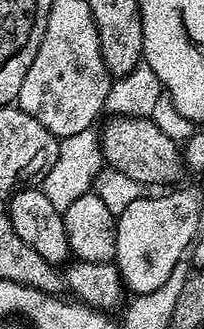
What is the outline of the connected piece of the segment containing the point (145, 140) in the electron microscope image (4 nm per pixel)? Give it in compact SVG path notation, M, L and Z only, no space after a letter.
M111 117L111 122L100 130L102 157L105 165L119 170L132 180L141 182L143 187L173 185L184 171L181 149L177 141L164 134L157 121L150 118Z

